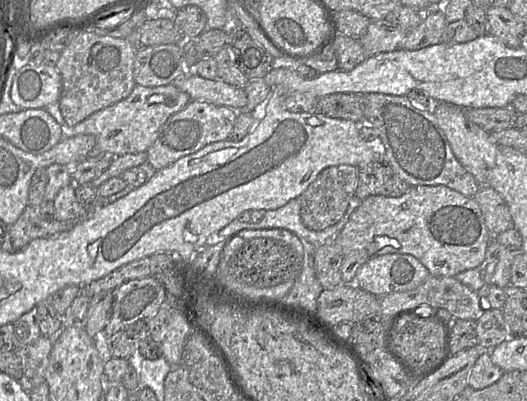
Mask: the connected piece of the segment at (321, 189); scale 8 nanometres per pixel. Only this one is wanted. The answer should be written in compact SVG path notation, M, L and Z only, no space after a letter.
M338 165L324 169L299 196L301 218L313 231L321 231L336 224L345 214L351 198L355 195L359 169L352 165Z

